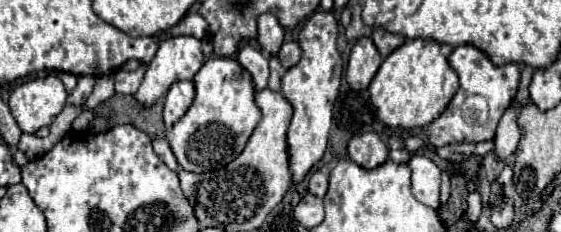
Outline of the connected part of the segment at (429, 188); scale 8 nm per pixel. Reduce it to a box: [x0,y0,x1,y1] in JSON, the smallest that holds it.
[408,156,442,208]

